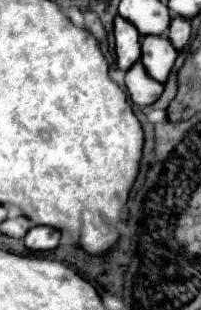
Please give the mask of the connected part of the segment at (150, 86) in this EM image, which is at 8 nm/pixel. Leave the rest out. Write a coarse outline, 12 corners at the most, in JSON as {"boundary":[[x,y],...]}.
{"boundary":[[140,62],[126,72],[136,106],[154,104],[164,86]]}

